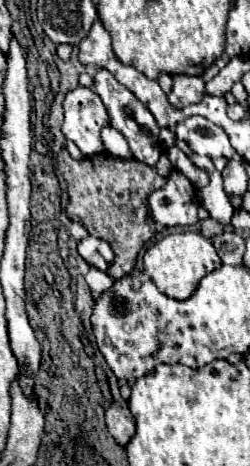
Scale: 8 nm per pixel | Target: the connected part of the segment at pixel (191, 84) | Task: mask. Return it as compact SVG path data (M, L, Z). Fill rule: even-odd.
M174 75L174 87L168 95L170 103L178 109L198 103L204 97L204 81L202 77L190 77L190 75Z

